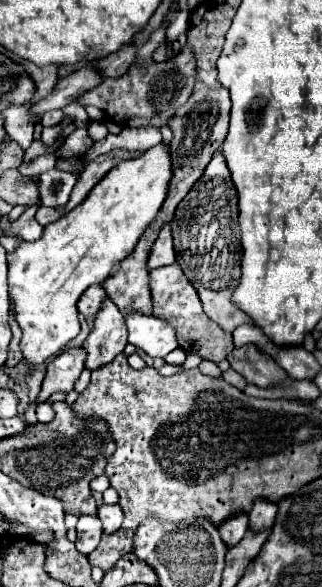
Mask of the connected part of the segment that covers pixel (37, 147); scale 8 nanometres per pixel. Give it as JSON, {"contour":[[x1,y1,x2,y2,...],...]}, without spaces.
{"contour":[[35,140,35,142,27,148,27,152,25,152,25,160,31,160,31,158,35,158,35,156,39,156,39,154,51,154,51,152,55,152,55,148,57,148,57,144,45,146,43,142]]}

